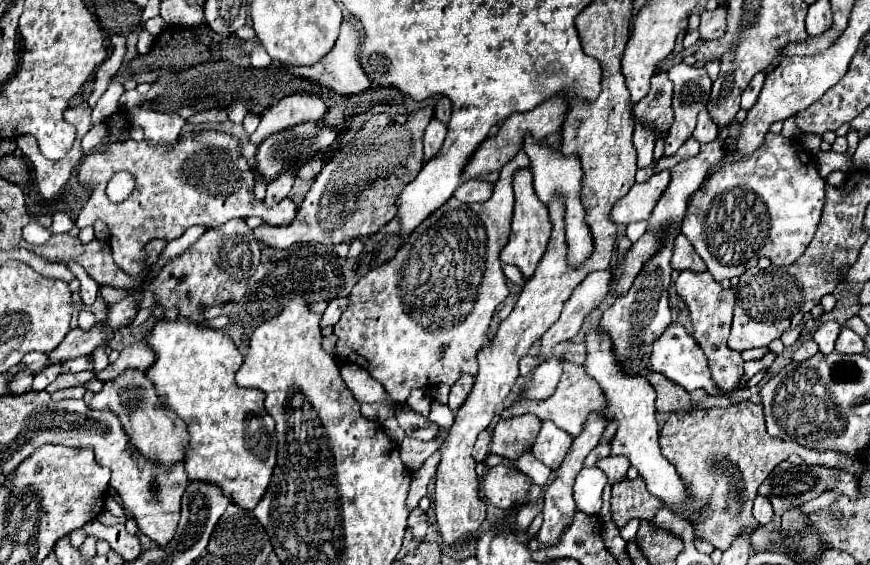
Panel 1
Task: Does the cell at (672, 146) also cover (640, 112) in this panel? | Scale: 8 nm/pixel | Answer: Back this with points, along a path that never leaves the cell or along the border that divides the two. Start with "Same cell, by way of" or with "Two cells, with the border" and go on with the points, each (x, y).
Two cells, with the border (665, 136), (671, 129), (674, 120), (674, 110), (672, 105), (674, 86), (671, 80), (669, 80), (667, 69)

